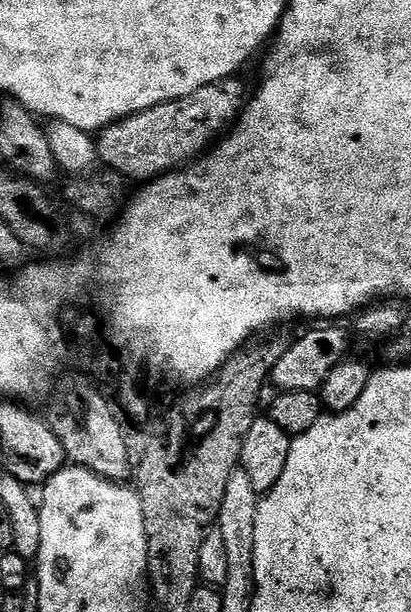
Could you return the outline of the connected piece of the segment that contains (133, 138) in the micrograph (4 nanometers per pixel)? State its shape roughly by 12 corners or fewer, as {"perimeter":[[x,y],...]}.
{"perimeter":[[237,77],[101,128],[100,162],[148,181],[240,116]]}

